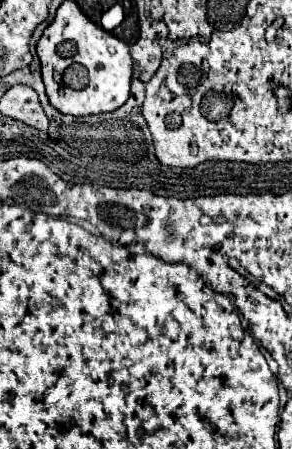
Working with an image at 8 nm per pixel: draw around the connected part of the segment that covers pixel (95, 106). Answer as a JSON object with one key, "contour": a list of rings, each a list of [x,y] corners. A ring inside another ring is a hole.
{"contour":[[[91,21],[91,31],[87,35],[77,35],[79,53],[75,53],[71,57],[63,57],[59,53],[59,47],[63,43],[71,43],[65,39],[65,23],[49,25],[37,43],[37,55],[41,61],[43,83],[45,83],[47,97],[51,99],[51,105],[65,115],[93,115],[93,113],[107,113],[107,111],[119,109],[129,99],[129,83],[131,83],[131,73],[133,73],[129,45],[123,43],[121,39],[113,37],[103,27],[95,25],[93,21]],[[71,63],[79,63],[79,65],[87,67],[87,71],[89,71],[89,85],[81,91],[73,91],[71,87],[67,87],[63,83],[63,71]]]}

